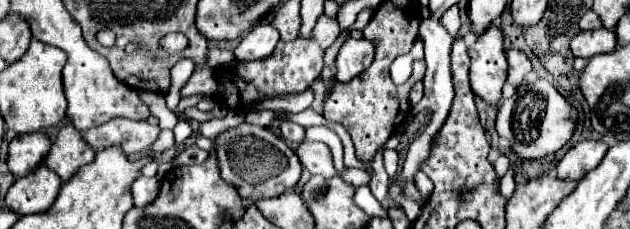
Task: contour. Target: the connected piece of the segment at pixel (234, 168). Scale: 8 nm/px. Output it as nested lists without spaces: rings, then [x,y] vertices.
[[[242,123],[234,129],[228,129],[216,137],[216,155],[220,161],[222,179],[230,185],[234,185],[242,199],[260,201],[260,199],[272,199],[278,197],[300,181],[302,175],[302,163],[294,155],[294,151],[286,145],[282,137],[272,133],[266,127],[248,125]]]

